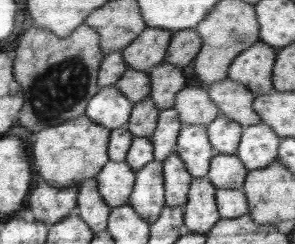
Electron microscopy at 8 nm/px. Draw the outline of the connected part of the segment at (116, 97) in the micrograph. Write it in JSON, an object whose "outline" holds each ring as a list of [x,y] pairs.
{"outline":[[[116,86],[99,88],[86,108],[86,115],[109,130],[127,124],[133,112],[133,102]]]}

